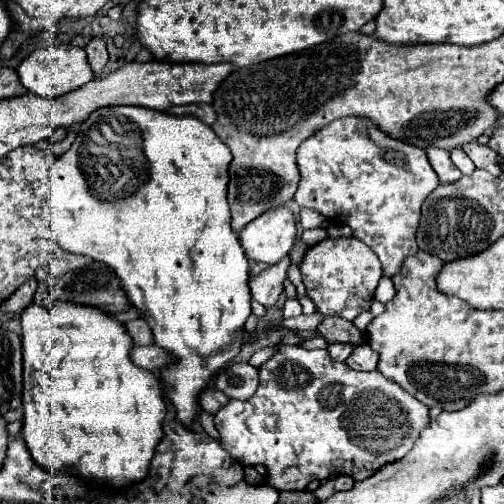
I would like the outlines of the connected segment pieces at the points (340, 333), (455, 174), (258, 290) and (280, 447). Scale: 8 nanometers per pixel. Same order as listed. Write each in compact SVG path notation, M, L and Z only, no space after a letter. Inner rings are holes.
M326 317L322 321L322 327L318 327L318 333L328 341L328 343L348 343L348 345L360 345L362 341L366 341L364 333L360 329L356 329L356 325L348 319L340 319L340 317Z
M430 147L430 149L426 149L426 153L428 153L428 161L430 161L432 169L440 177L440 183L454 183L454 181L458 181L462 177L462 173L450 161L450 153L448 151Z
M290 257L282 259L280 263L264 269L260 275L250 279L250 289L252 289L252 299L256 299L258 303L262 303L264 307L272 307L280 293L284 291L284 277L286 277L286 269L290 265Z
M284 345L278 349L278 353L272 359L268 359L260 367L260 387L254 393L254 397L248 401L230 401L228 405L224 405L216 413L216 429L220 431L220 445L230 453L232 459L236 459L242 465L262 463L268 469L268 477L266 477L268 485L272 485L278 491L304 491L308 487L308 483L314 479L324 481L330 475L350 475L354 479L364 479L364 477L372 475L376 469L380 469L382 465L402 459L412 449L412 445L418 439L418 435L422 433L422 429L426 429L430 425L430 413L428 411L430 409L426 405L422 405L416 397L406 393L398 383L386 379L380 371L354 371L354 369L346 367L346 363L332 361L326 349L308 351L308 349L302 349L298 345Z

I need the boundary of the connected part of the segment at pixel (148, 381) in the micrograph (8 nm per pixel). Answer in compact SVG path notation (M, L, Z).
M56 303L52 311L28 305L22 313L24 347L24 389L22 439L32 459L46 471L68 471L74 477L94 475L94 485L122 489L138 483L149 473L150 459L162 439L162 419L166 401L158 375L130 363L130 335L122 331L112 315L102 315L94 307L74 307L74 303Z

